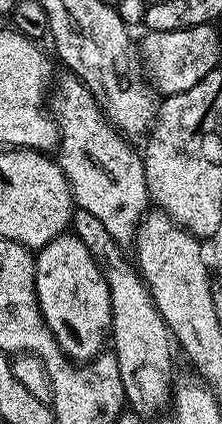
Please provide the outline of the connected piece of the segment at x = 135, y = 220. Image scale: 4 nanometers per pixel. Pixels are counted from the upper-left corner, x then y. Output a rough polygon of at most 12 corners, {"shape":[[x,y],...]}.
{"shape":[[75,74],[48,102],[75,207],[129,247],[151,205],[143,155]]}

